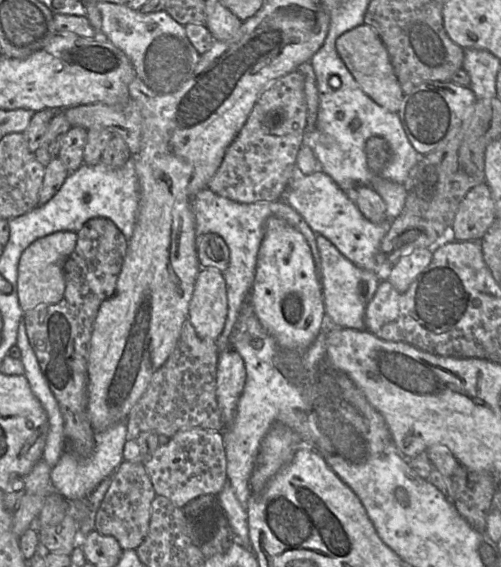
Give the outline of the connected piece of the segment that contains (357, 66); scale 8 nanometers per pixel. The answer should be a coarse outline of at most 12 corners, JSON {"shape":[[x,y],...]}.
{"shape":[[359,25],[336,50],[361,89],[397,113],[405,90],[376,30]]}

